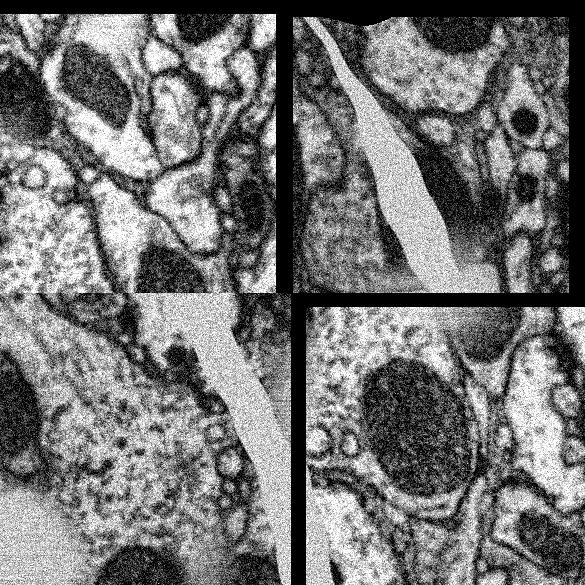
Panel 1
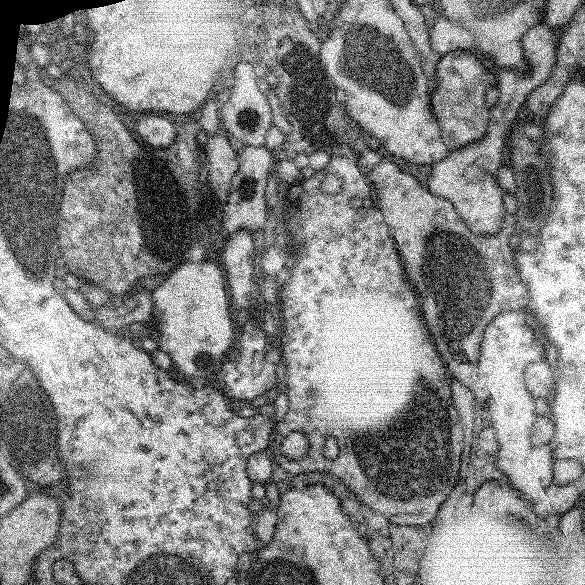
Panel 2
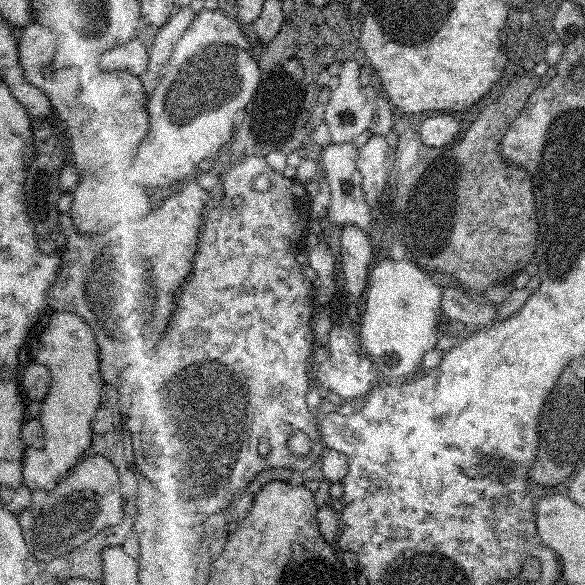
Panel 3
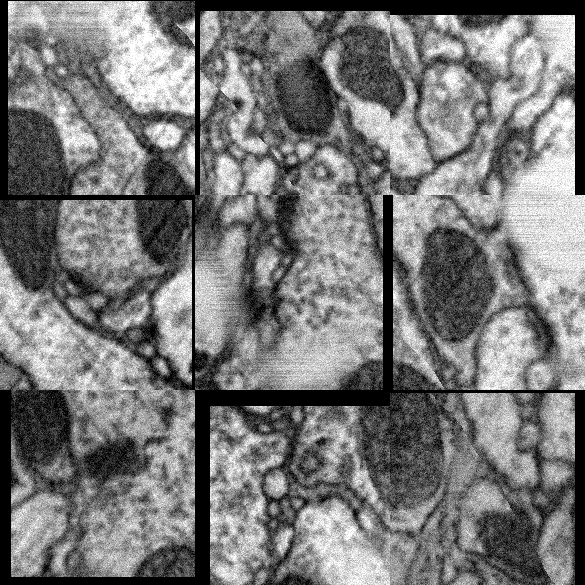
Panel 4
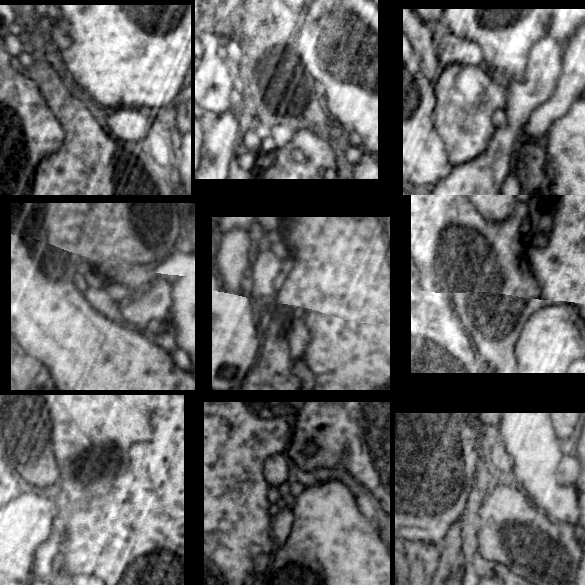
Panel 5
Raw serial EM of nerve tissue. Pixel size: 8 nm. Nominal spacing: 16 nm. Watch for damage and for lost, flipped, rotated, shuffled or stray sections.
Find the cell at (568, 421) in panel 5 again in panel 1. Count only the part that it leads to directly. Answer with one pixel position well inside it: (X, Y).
(569, 405)

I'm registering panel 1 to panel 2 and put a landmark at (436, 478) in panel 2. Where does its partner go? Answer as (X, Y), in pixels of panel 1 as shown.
(455, 474)

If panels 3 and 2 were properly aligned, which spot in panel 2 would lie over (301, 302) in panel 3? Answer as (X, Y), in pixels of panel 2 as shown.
(293, 304)

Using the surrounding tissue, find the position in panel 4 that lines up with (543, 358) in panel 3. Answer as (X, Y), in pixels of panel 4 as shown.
(49, 365)

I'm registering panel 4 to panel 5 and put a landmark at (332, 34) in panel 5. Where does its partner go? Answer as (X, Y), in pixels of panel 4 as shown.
(354, 50)

